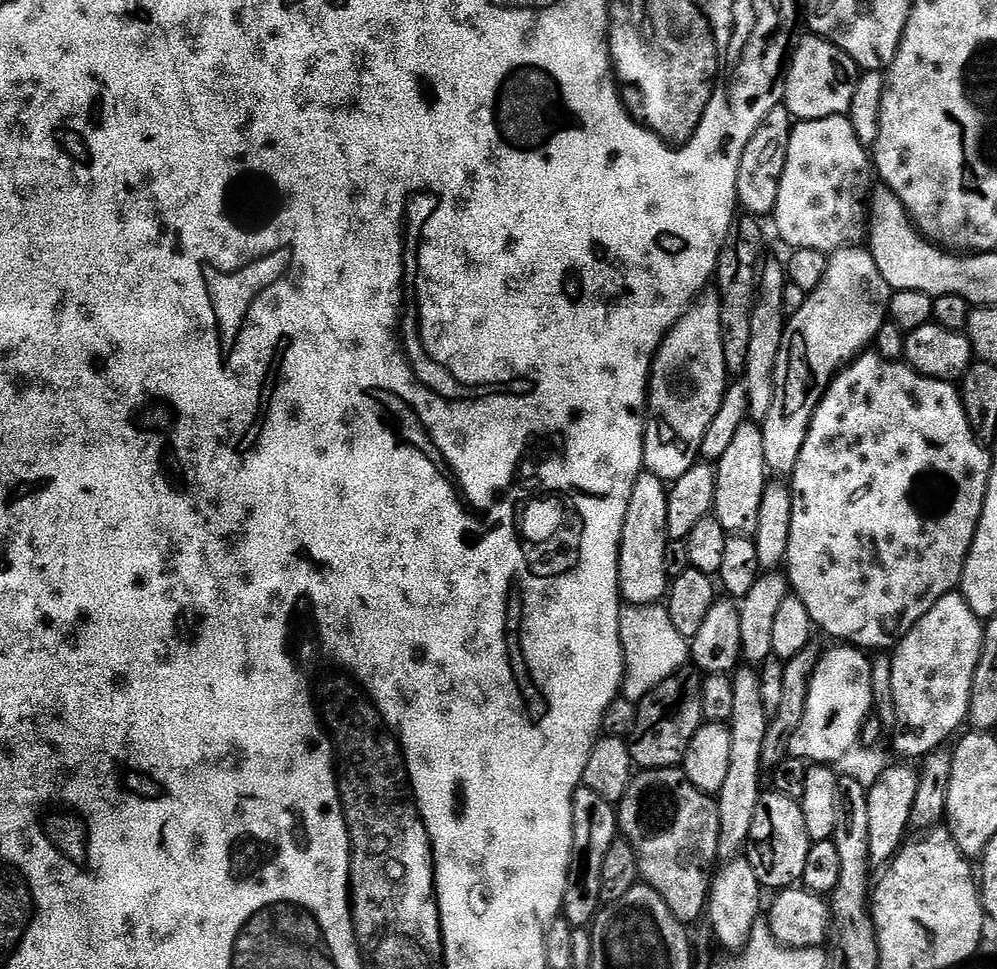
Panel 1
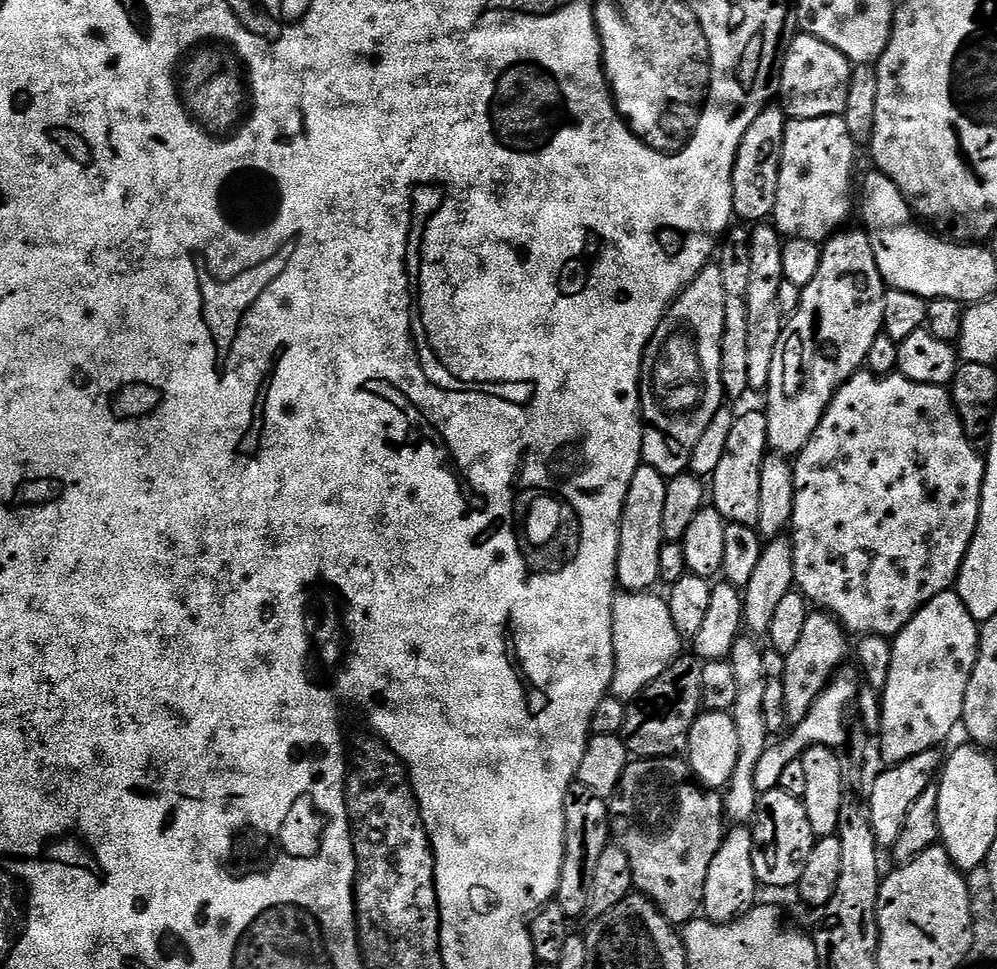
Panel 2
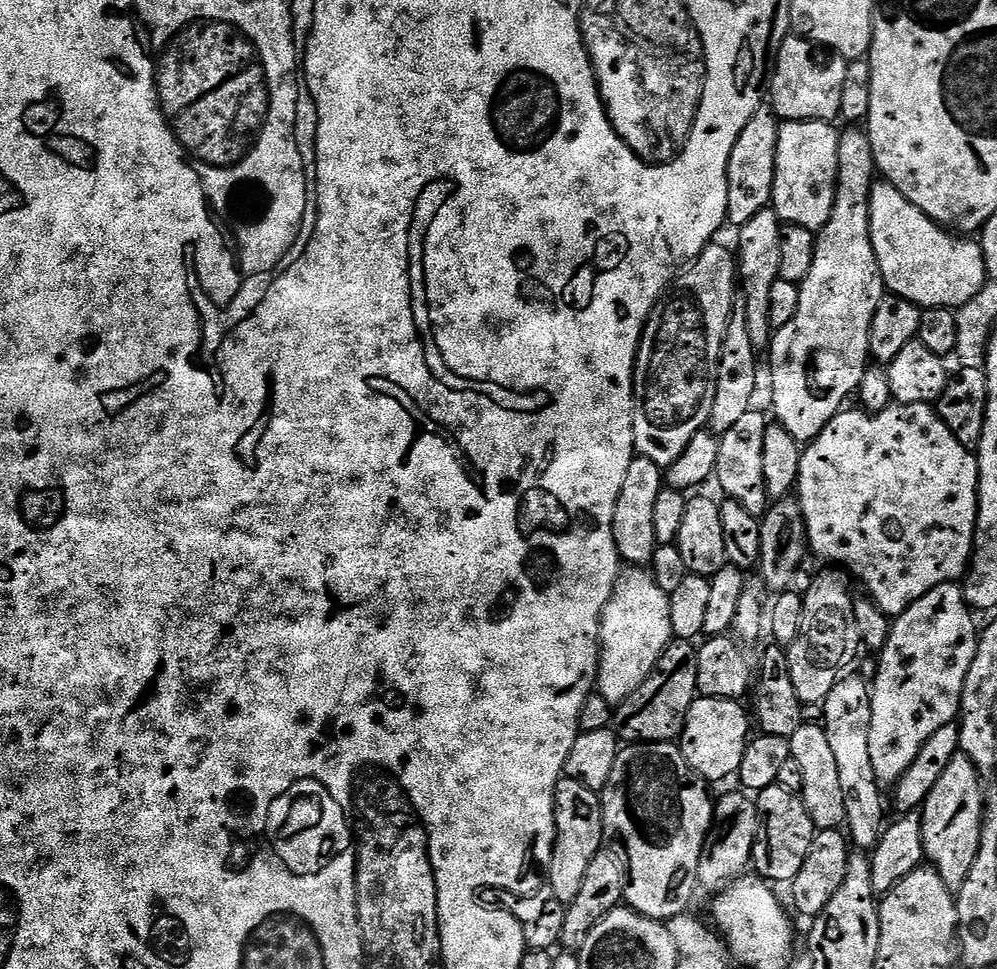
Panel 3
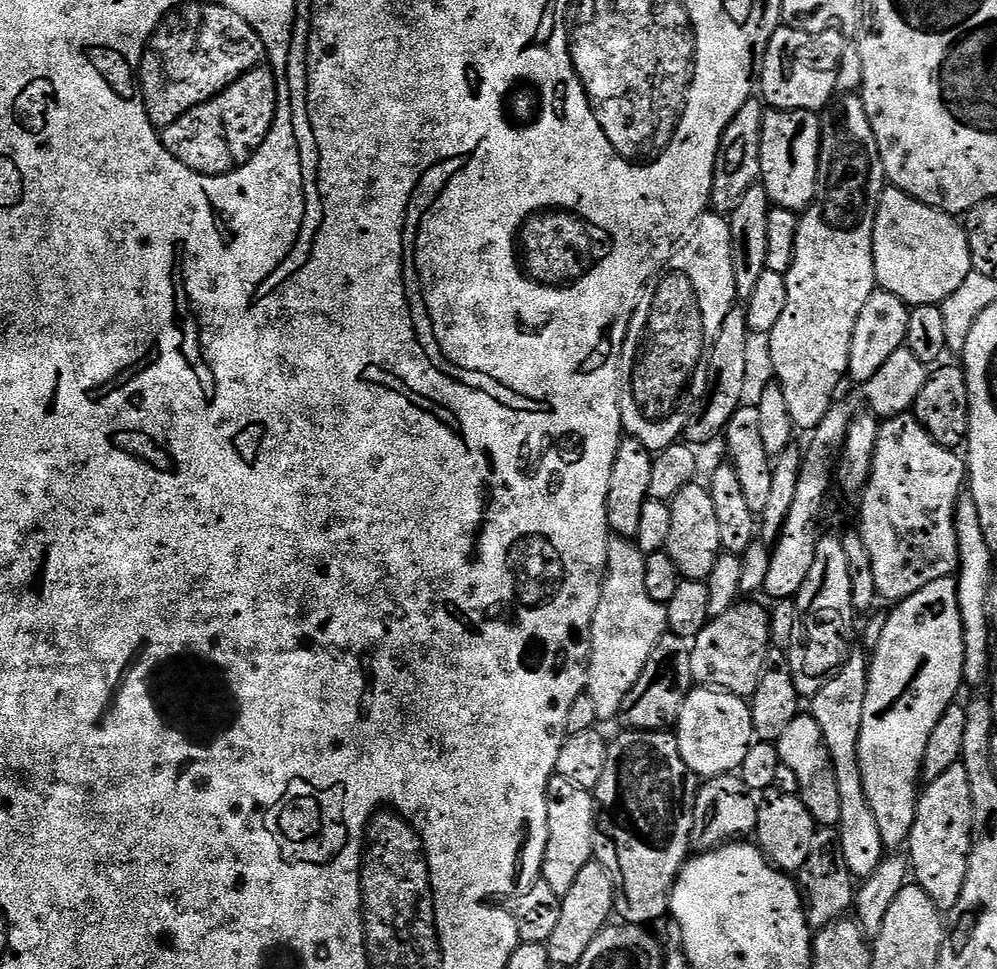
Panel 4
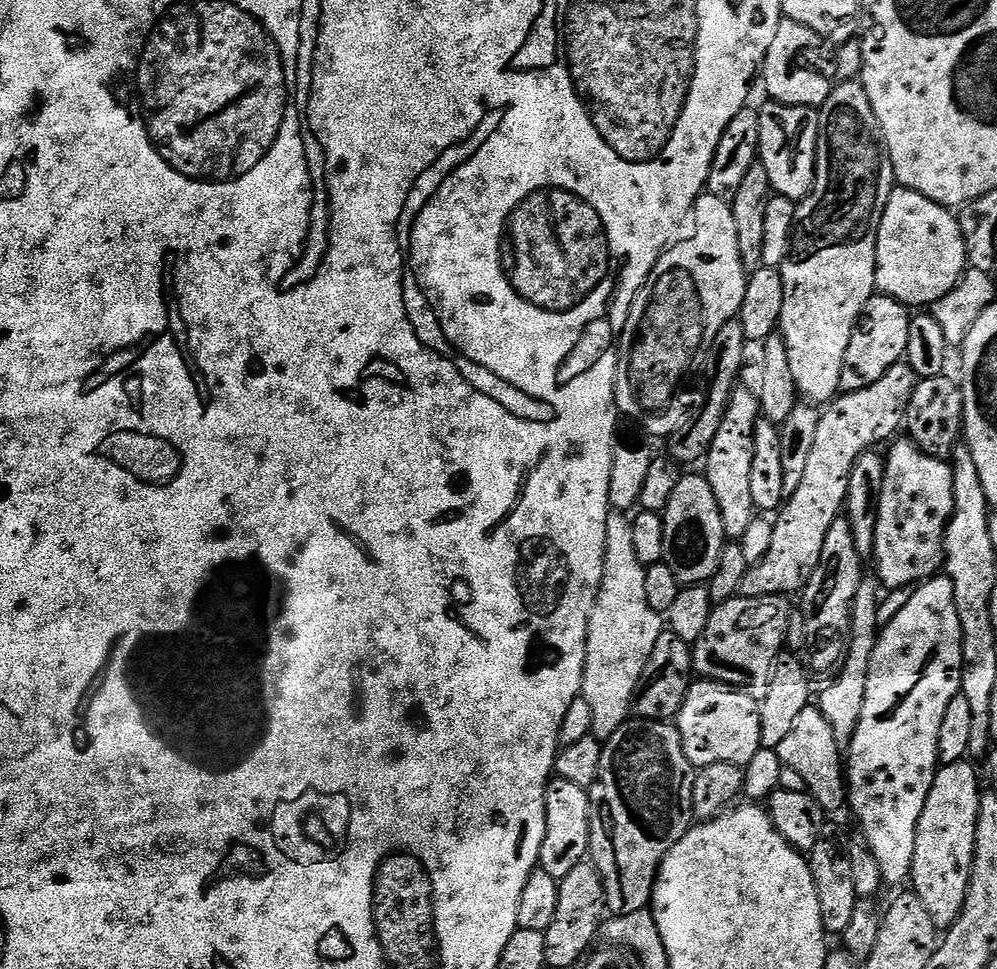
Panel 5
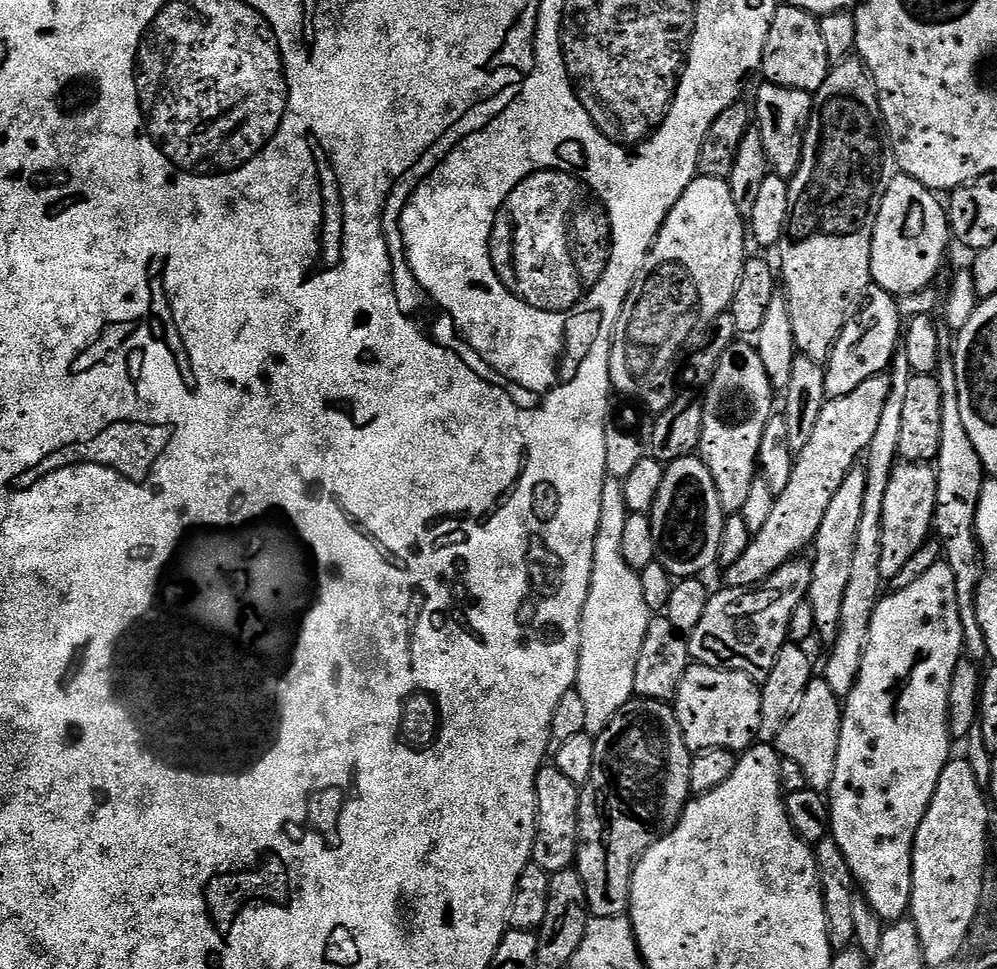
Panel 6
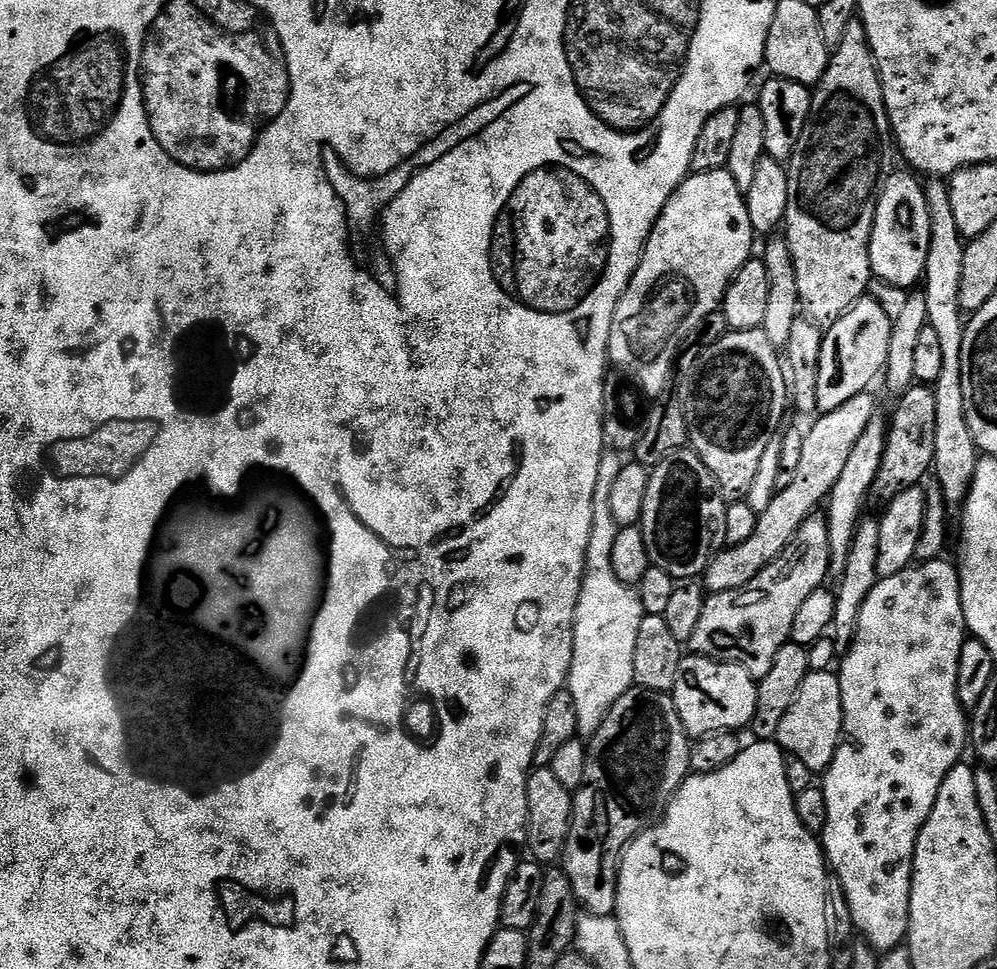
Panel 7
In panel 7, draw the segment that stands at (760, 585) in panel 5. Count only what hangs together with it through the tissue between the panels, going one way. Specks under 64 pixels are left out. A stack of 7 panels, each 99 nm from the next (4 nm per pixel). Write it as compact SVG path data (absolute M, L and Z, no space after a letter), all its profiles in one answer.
M866 391L854 398L850 398L849 402L844 403L838 410L823 413L819 417L820 420L810 430L807 429L798 462L798 470L793 477L792 483L783 489L779 489L774 502L770 502L770 506L764 512L759 513L754 535L745 544L725 547L725 552L720 550L713 555L712 563L708 565L707 572L703 573L702 576L703 587L709 593L733 592L739 588L748 588L752 579L794 538L794 534L799 530L802 522L808 520L808 517L817 511L816 506L825 503L828 493L831 492L834 484L838 482L838 477L842 474L843 467L846 466L847 459L850 458L855 443L858 442L863 431L866 430L866 426L869 425L870 418L876 414L876 408L874 408L876 400L872 395L871 391Z

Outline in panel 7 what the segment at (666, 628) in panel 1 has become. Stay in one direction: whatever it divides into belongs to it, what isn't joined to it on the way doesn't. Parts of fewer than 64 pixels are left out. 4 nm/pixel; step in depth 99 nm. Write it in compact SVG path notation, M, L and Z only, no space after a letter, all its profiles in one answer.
M611 450L605 451L600 459L598 486L594 486L590 546L586 546L584 581L572 631L574 650L566 690L574 698L574 710L578 710L578 733L584 738L591 738L618 698L632 691L634 642L638 642L638 626L642 626L642 618L646 615L639 591L623 584L618 574L614 574L612 565L614 538L618 538L621 527L614 522L614 514L610 510L610 490L614 490L614 482L624 465L621 453Z

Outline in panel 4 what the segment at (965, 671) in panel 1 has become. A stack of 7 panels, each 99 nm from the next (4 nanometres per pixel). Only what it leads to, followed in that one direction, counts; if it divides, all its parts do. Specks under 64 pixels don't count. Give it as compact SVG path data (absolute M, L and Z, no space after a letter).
M949 578L947 580L939 580L938 582L930 582L930 586L922 586L922 590L918 590L918 594L914 594L910 598L899 601L895 605L896 609L888 612L888 621L886 628L879 634L875 641L876 653L871 653L870 667L868 670L868 689L866 690L866 706L862 716L862 730L860 731L860 741L858 742L858 760L860 769L862 770L863 786L866 790L866 798L870 802L870 808L874 810L874 816L878 818L878 832L882 834L882 842L885 849L900 850L907 845L908 835L912 833L912 827L916 821L916 803L920 801L922 791L922 773L924 770L924 757L928 754L928 743L930 742L930 734L934 734L934 726L938 726L938 722L946 714L946 710L950 705L957 703L956 696L962 689L964 684L963 666L964 655L966 654L966 646L963 640L963 620L962 614L959 612L958 594L956 593L957 581Z

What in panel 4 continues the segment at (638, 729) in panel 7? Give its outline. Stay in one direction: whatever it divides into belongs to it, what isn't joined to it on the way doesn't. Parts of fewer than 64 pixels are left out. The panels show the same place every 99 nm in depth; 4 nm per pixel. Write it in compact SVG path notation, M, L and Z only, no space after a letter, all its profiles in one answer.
M639 730L621 731L617 740L608 746L606 770L594 789L598 805L598 824L616 847L618 887L616 890L615 915L621 921L641 926L652 926L655 920L669 915L672 907L672 887L676 876L689 859L694 830L694 810L696 802L693 789L688 789L690 773L680 753L675 731L641 732Z

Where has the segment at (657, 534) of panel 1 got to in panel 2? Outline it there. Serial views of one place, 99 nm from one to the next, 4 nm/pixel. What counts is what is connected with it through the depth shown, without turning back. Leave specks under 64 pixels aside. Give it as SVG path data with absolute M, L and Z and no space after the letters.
M641 463L630 478L630 490L620 519L620 537L618 538L618 562L616 579L619 587L626 592L647 592L661 583L662 546L666 543L662 530L662 513L666 507L668 480L649 464Z

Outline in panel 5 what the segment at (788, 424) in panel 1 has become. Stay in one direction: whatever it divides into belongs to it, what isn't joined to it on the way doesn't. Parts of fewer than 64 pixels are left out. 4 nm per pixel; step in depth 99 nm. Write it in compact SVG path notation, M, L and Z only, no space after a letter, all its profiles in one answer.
M837 83L818 111L820 121L814 186L811 194L797 203L790 251L779 267L784 301L778 332L786 342L786 358L790 358L790 374L794 374L797 393L805 401L824 406L836 399L840 392L846 346L850 346L856 322L864 315L864 307L877 291L878 230L882 214L886 210L886 202L894 191L896 175L890 158L884 151L878 118L874 118L874 106L870 106L870 98L866 98L863 84Z

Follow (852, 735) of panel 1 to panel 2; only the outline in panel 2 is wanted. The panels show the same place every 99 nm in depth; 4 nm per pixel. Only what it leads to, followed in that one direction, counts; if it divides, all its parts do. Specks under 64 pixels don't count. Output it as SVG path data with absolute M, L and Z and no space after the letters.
M841 670L836 673L828 689L814 702L810 714L806 714L806 718L802 723L795 725L791 729L792 733L789 731L783 737L785 740L781 744L776 744L776 742L769 743L767 750L762 754L762 758L758 758L758 766L756 767L757 785L779 785L782 770L786 766L790 766L790 762L799 760L808 748L822 747L829 750L840 750L840 747L843 746L848 738L848 711L853 711L858 695L857 673L848 671Z

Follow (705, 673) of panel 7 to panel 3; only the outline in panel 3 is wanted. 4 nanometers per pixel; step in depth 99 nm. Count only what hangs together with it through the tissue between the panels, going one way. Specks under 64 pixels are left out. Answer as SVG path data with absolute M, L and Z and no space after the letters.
M700 696L690 706L686 714L686 726L678 741L680 753L686 758L686 762L697 776L705 781L724 780L727 776L735 777L742 766L744 752L748 749L750 735L748 736L748 718L750 722L750 712L743 708L740 700L723 700L722 698L710 698Z

